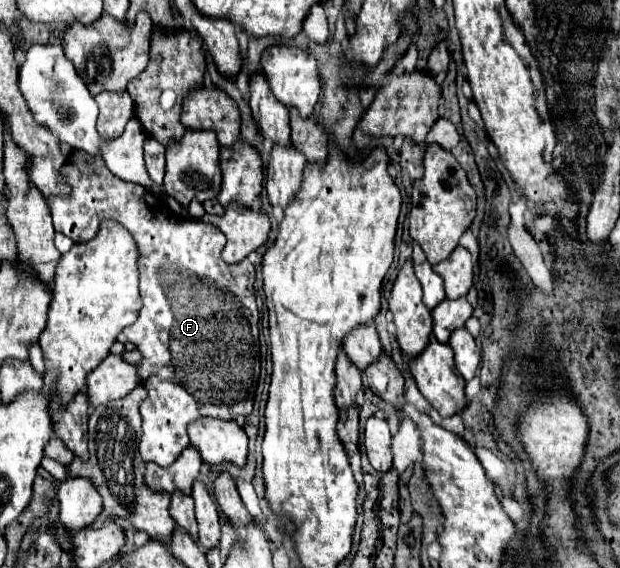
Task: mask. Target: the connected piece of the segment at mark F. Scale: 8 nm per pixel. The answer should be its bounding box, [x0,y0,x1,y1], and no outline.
[49,150,259,466]

